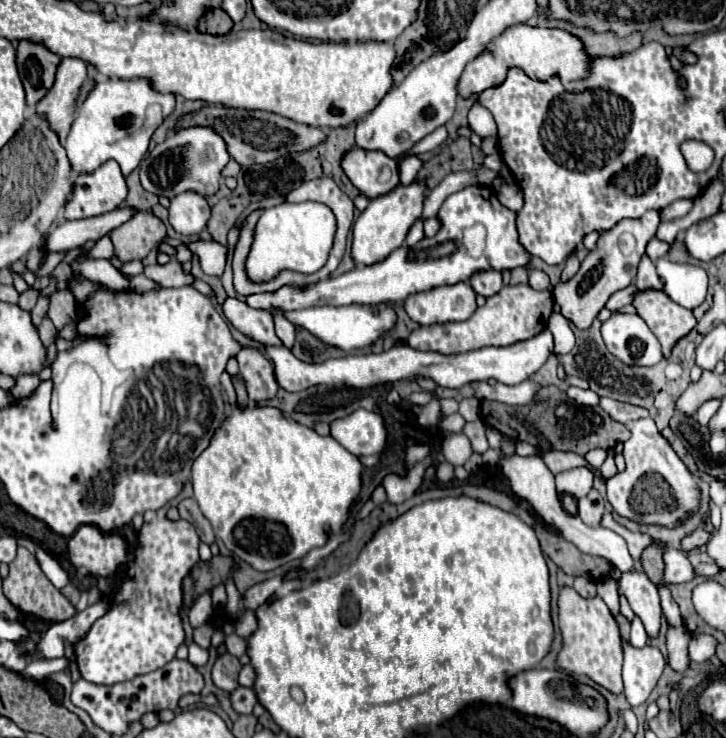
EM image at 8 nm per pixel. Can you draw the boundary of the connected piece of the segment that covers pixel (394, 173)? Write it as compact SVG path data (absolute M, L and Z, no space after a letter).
M353 147L343 155L343 171L367 199L385 195L399 185L397 161L381 151L363 151Z

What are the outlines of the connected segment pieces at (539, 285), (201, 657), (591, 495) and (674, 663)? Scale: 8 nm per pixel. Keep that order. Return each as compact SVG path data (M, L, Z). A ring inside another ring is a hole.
M529 269L529 285L533 289L549 289L549 277L547 273L539 271L539 269Z
M195 642L188 646L188 660L196 667L205 665L209 660L209 652L199 647Z
M591 489L585 497L579 499L579 517L589 527L597 527L601 523L603 511L605 511L603 497L595 489Z
M669 625L667 627L667 637L665 637L665 643L667 643L667 663L671 669L675 669L677 673L685 673L689 669L689 641L687 641L687 631L683 627L673 627Z

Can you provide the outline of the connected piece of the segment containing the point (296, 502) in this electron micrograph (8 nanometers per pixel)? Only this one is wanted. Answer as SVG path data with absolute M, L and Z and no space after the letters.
M275 407L233 409L233 415L219 427L215 439L193 463L193 491L203 515L213 525L225 547L257 571L273 571L285 563L305 557L313 547L323 547L331 533L339 533L349 509L361 491L363 465L333 437L321 437L313 429L287 423Z

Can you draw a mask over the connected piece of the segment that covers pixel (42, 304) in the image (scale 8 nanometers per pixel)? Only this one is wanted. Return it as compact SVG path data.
M47 296L39 298L33 311L31 311L31 315L33 315L33 319L35 319L35 325L39 325L41 319L47 315L48 307L49 298Z

